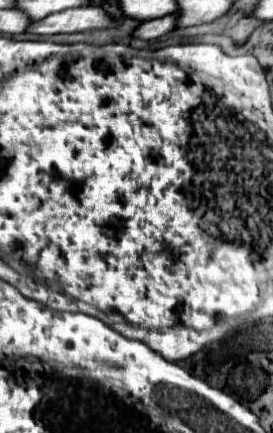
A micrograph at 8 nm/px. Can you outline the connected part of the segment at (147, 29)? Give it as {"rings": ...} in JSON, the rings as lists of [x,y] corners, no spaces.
{"rings":[[[163,16],[163,18],[155,18],[155,20],[145,20],[139,22],[139,26],[133,30],[133,38],[141,38],[141,40],[155,40],[167,32],[171,32],[175,28],[175,18],[171,16]]]}

